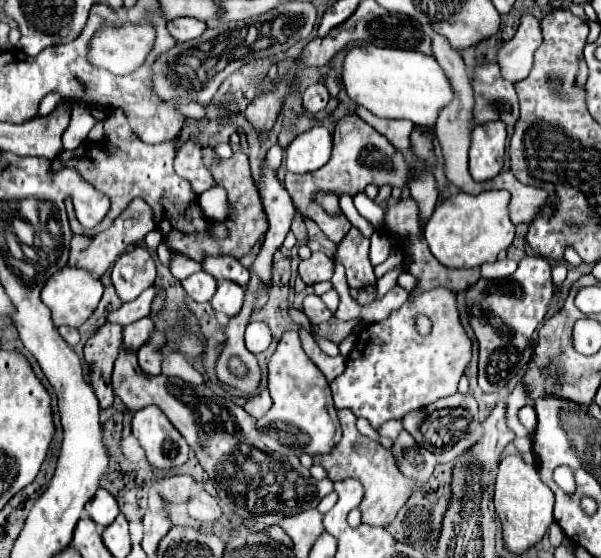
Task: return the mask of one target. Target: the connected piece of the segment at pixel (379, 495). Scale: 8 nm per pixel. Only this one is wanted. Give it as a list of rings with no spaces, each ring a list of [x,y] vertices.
[[[337,411],[337,413],[339,413],[339,419],[341,419],[343,437],[333,447],[331,453],[315,455],[313,463],[325,467],[331,481],[343,481],[343,479],[349,479],[349,477],[361,481],[361,485],[365,489],[365,495],[363,495],[363,501],[361,501],[363,523],[367,523],[367,525],[387,525],[397,515],[399,507],[405,505],[409,497],[413,495],[413,489],[417,487],[417,481],[401,475],[401,471],[397,469],[397,463],[395,463],[389,449],[381,447],[377,441],[371,441],[371,439],[363,437],[357,431],[357,427],[355,427],[357,417],[351,411]]]

